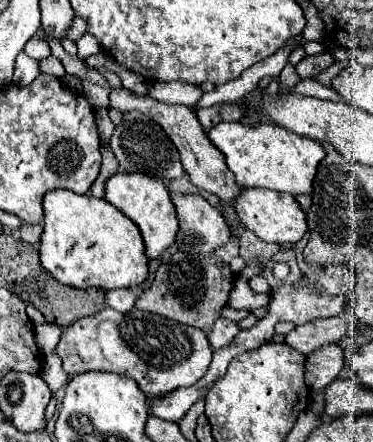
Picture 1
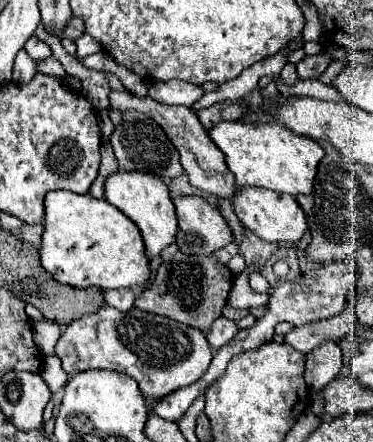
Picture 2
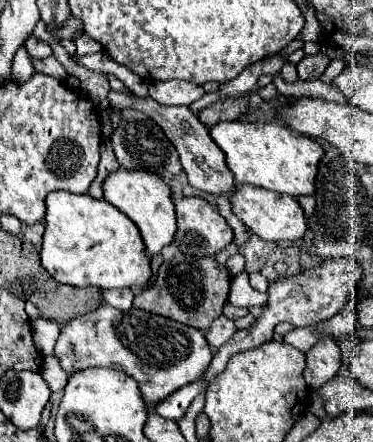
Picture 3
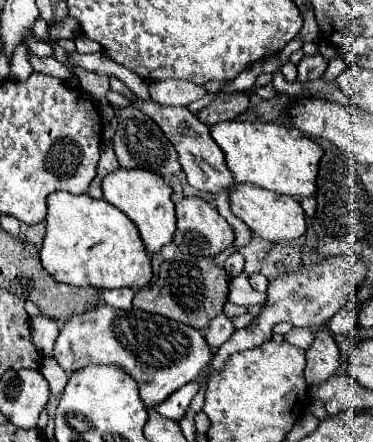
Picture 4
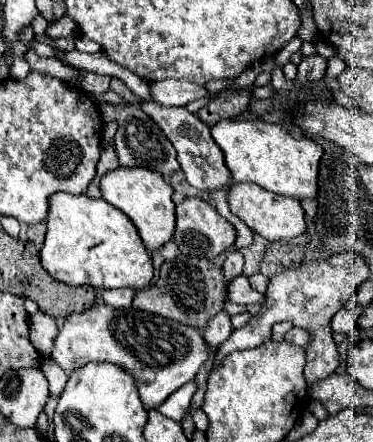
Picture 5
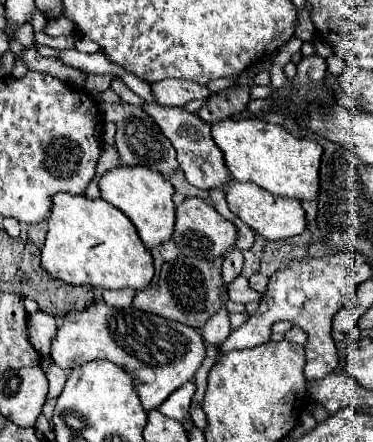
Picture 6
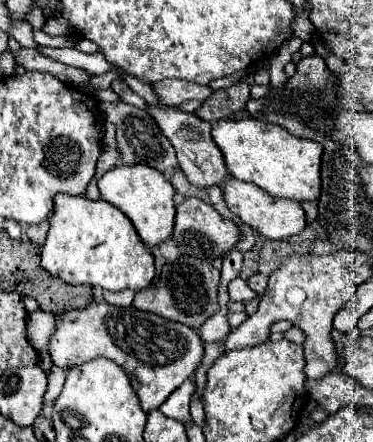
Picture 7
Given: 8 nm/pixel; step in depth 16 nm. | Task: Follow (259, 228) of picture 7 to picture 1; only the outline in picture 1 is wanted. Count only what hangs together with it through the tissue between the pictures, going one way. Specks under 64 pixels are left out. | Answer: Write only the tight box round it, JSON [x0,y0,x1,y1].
[234,188,306,244]

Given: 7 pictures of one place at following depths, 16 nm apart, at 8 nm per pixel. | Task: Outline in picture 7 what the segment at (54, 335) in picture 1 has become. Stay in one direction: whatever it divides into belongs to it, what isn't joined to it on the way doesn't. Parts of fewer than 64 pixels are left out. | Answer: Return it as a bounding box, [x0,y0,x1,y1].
[28,310,56,356]

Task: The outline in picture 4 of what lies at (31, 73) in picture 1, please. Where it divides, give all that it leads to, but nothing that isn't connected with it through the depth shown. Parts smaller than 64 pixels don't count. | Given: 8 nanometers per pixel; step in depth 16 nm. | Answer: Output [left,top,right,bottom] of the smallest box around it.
[11,44,33,82]

